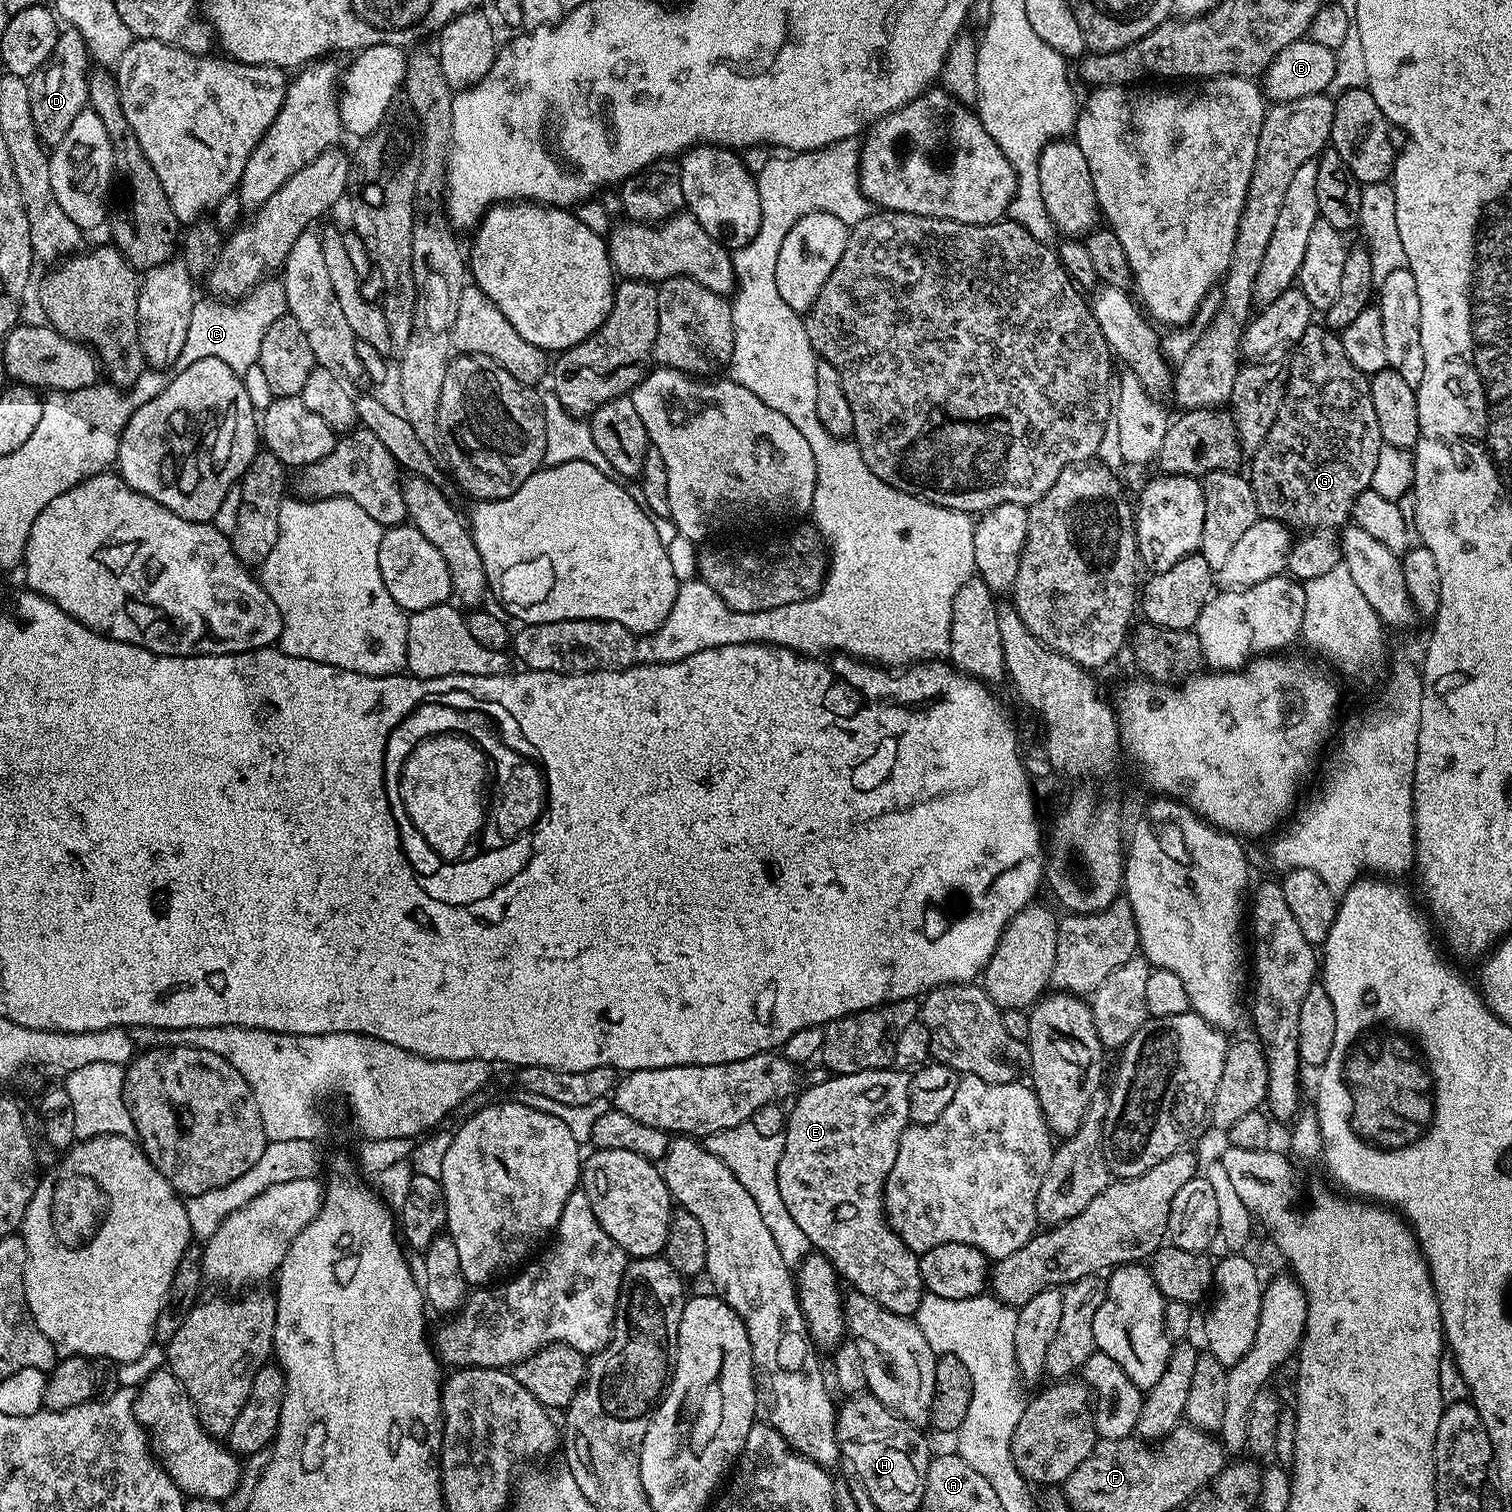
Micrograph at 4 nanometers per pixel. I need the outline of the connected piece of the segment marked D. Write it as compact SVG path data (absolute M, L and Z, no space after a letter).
M65 27L56 39L54 50L50 58L44 63L39 74L27 77L30 90L30 115L34 118L34 130L38 130L38 138L44 144L45 149L51 150L66 138L66 130L74 123L74 118L82 114L88 108L88 74L90 71L90 59L87 44L78 29Z

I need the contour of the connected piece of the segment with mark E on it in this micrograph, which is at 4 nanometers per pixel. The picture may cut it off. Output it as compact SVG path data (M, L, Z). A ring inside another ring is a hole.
M889 1066L886 1068L875 1068L874 1070L862 1070L858 1074L846 1074L845 1076L832 1074L829 1080L821 1085L805 1087L802 1091L804 1093L800 1097L798 1097L799 1095L795 1097L795 1100L797 1099L796 1105L793 1106L792 1112L790 1108L786 1116L783 1130L785 1145L782 1147L781 1160L777 1166L777 1180L779 1193L782 1194L782 1200L786 1204L786 1208L790 1210L790 1215L795 1222L798 1222L799 1229L802 1230L809 1240L811 1247L819 1255L832 1261L837 1273L845 1281L848 1279L856 1287L853 1289L859 1295L878 1302L878 1306L882 1306L894 1314L912 1318L915 1317L918 1306L926 1294L926 1289L922 1282L922 1274L920 1273L920 1257L917 1253L910 1251L906 1246L906 1242L902 1242L902 1238L892 1229L892 1225L888 1223L888 1218L884 1214L884 1180L894 1166L894 1158L898 1158L898 1146L900 1145L902 1134L910 1126L908 1114L909 1083L910 1076L907 1071L897 1070L895 1067Z

